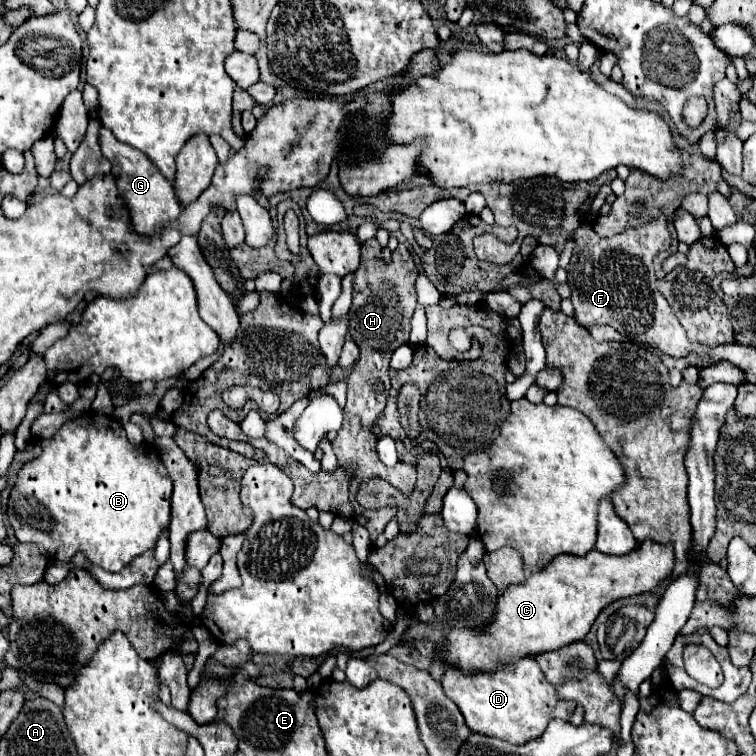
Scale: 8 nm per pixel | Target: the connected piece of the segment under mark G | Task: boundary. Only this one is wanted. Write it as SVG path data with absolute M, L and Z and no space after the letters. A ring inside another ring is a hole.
M100 128L100 146L104 156L112 162L112 176L116 178L120 198L124 200L128 212L130 212L130 228L138 234L156 232L158 226L164 222L172 222L180 216L180 202L174 194L174 186L162 178L162 174L156 170L156 166L136 148L122 144L114 138L114 134L106 128Z

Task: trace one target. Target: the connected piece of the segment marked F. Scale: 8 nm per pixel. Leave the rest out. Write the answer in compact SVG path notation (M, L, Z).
M658 216L646 224L630 226L614 238L598 238L588 222L580 224L574 236L572 260L566 268L574 304L572 318L584 328L592 324L614 326L630 340L644 342L672 358L684 358L690 352L708 354L706 348L688 342L676 312L672 312L672 306L656 288L652 260L658 252L668 250L670 244L670 226L664 216Z

